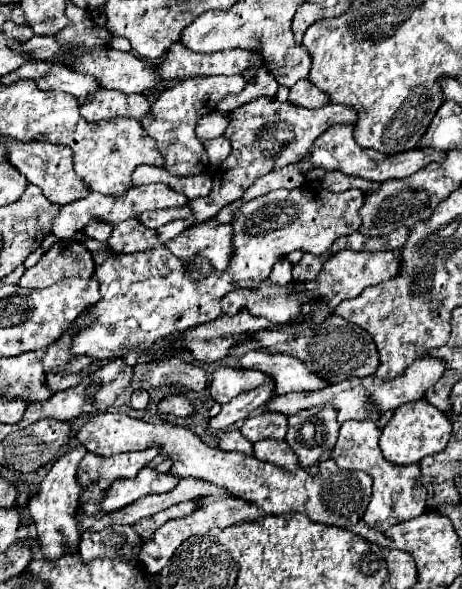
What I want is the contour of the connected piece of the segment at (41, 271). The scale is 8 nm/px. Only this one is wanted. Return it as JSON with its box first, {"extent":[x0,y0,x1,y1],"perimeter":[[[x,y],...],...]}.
{"extent":[18,240,95,288],"perimeter":[[[59,240],[49,252],[43,254],[43,258],[33,268],[25,270],[18,285],[23,288],[47,288],[47,286],[51,286],[63,278],[71,278],[71,276],[89,278],[89,276],[93,276],[93,272],[95,272],[95,264],[91,264],[91,252],[83,244],[77,244],[75,240]]]}

